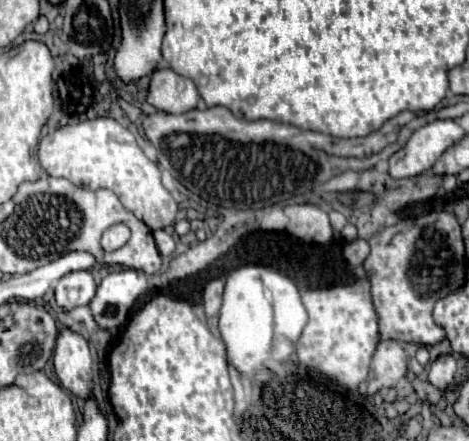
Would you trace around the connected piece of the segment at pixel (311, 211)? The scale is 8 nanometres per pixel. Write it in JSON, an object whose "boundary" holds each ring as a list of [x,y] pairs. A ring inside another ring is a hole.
{"boundary":[[[289,205],[285,207],[287,215],[287,231],[307,243],[319,243],[325,245],[333,237],[333,231],[329,233],[329,217],[323,209],[317,205]]]}

